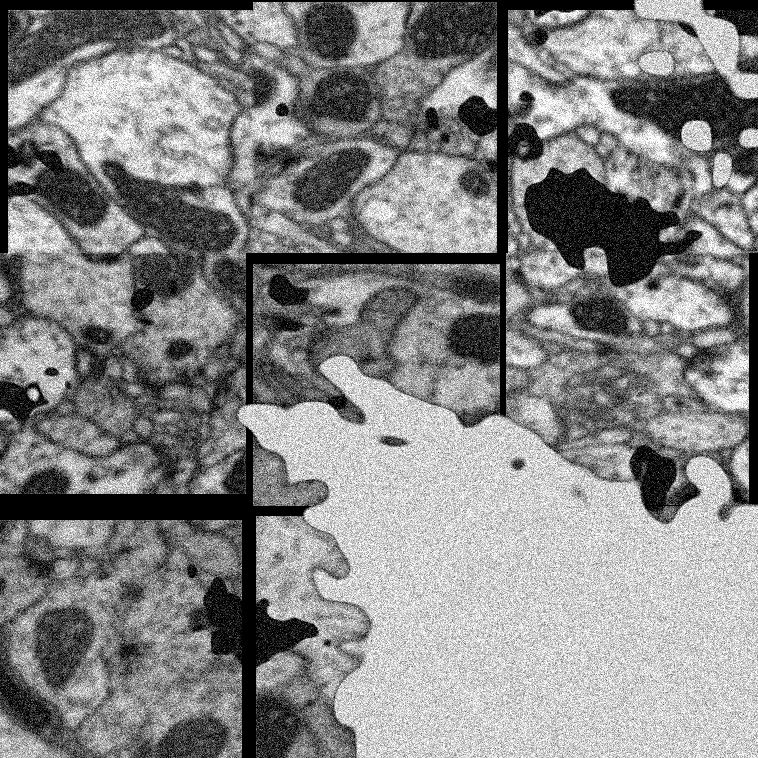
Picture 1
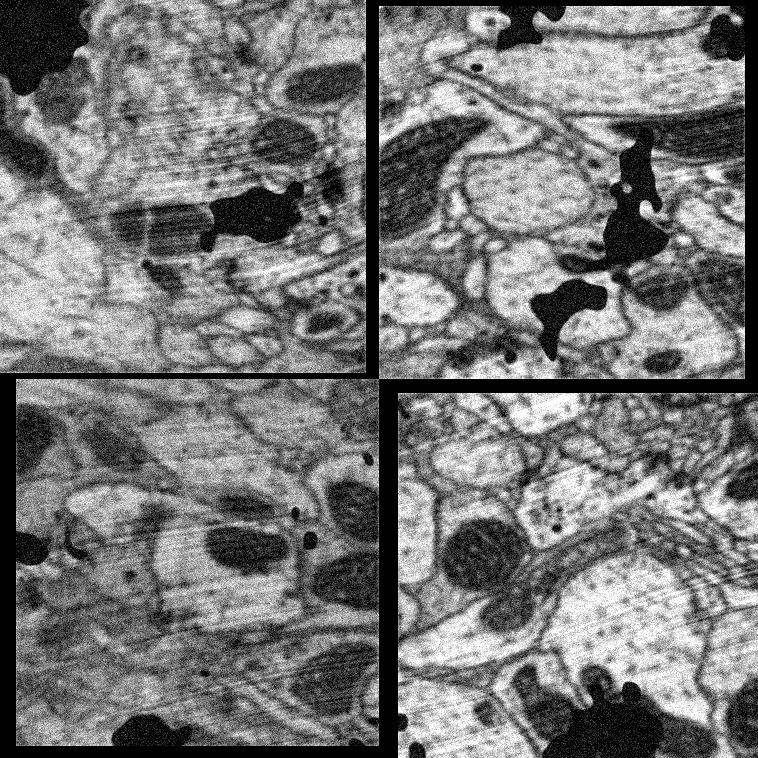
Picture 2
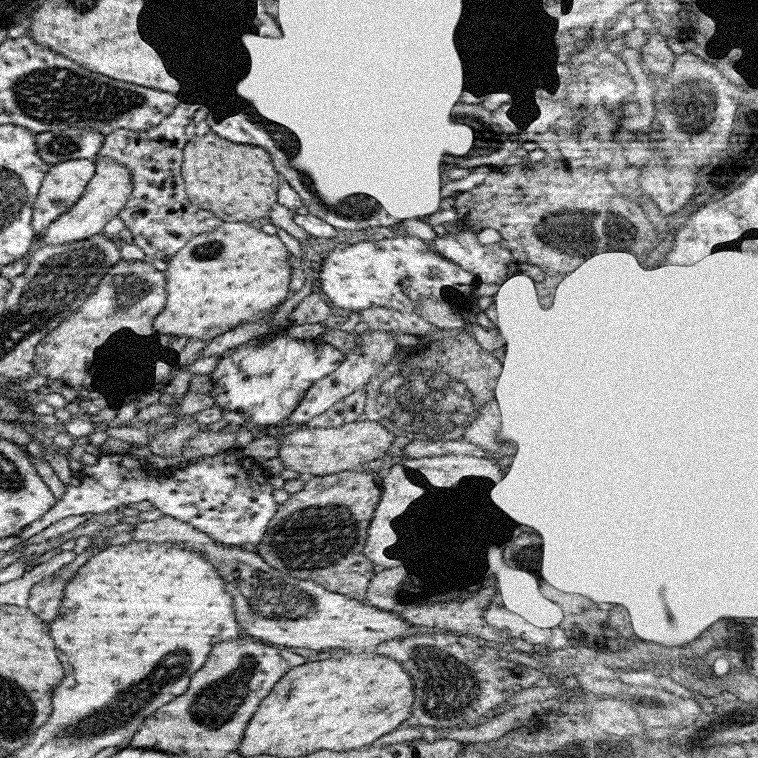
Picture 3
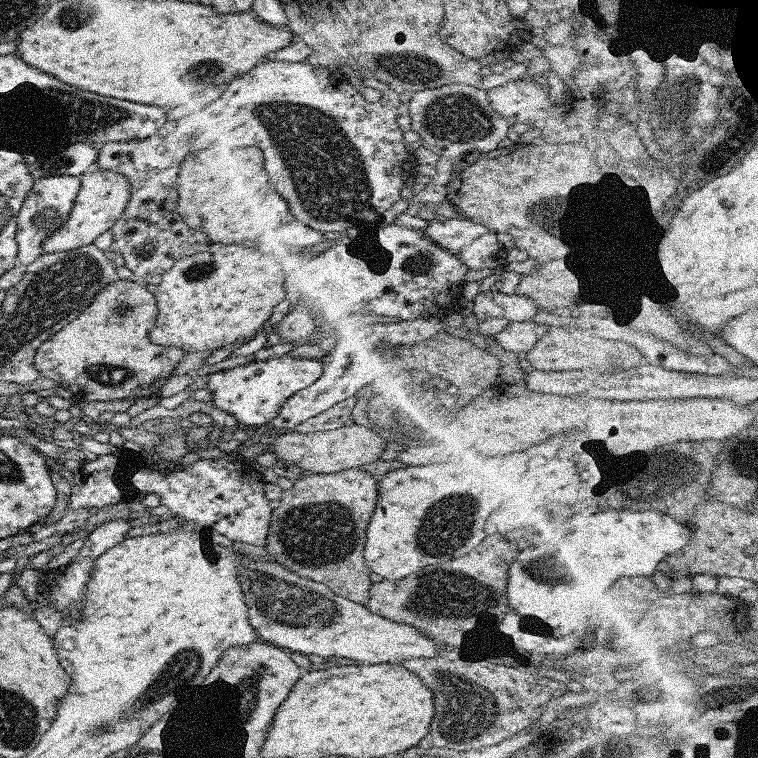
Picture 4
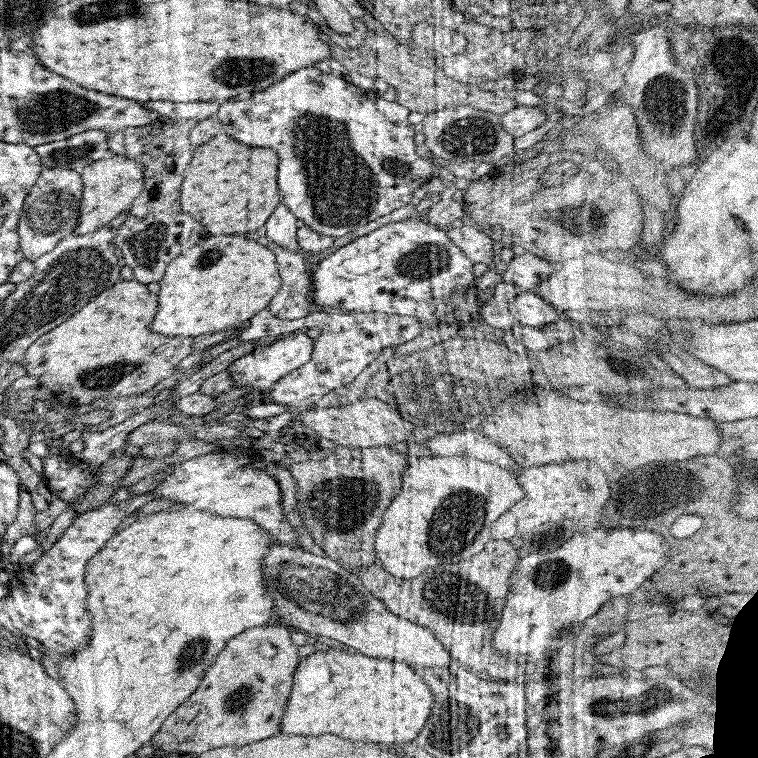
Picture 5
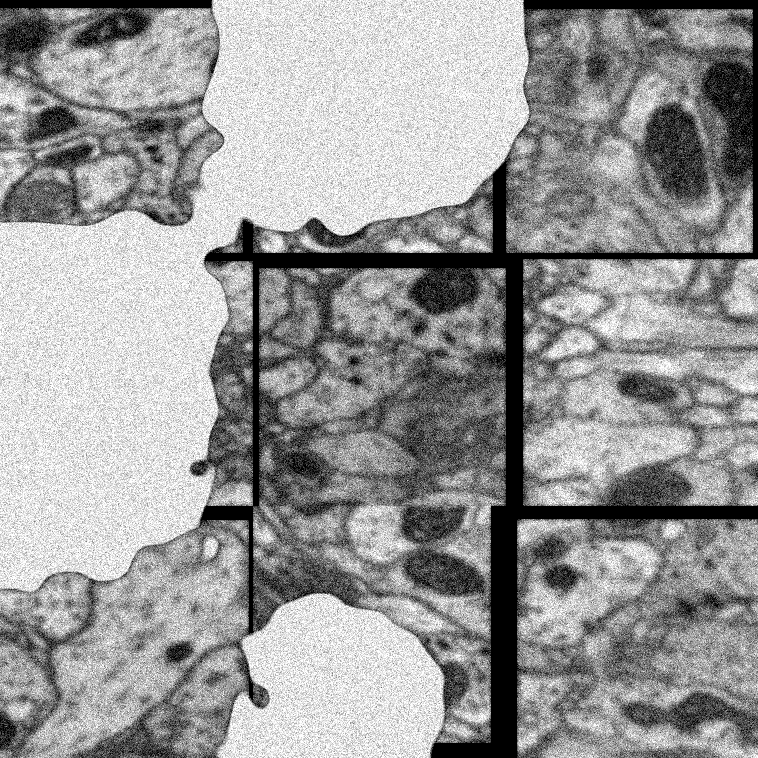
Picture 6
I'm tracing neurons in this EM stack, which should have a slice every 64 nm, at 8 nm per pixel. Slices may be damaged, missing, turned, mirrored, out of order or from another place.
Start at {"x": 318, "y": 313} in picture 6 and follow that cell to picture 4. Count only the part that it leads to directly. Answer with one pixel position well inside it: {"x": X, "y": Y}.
{"x": 299, "y": 325}

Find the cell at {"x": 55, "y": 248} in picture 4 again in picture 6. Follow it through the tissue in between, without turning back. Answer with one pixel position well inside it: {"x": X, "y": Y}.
{"x": 104, "y": 180}

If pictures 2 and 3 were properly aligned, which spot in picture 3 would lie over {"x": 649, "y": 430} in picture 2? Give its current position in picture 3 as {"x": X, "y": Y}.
{"x": 127, "y": 426}

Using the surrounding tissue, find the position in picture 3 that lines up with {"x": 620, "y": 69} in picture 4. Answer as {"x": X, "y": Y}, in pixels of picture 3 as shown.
{"x": 631, "y": 83}

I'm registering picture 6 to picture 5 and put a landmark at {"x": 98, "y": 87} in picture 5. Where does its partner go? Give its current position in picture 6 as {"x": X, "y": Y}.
{"x": 88, "y": 104}

